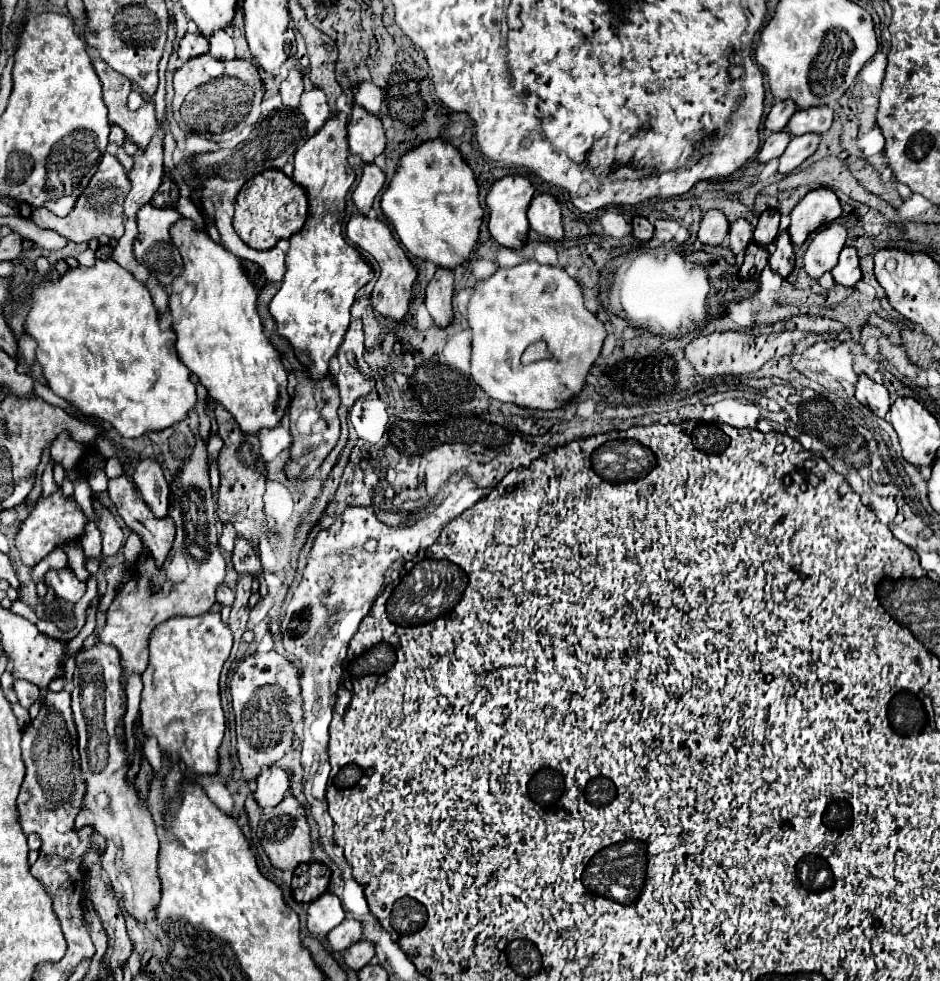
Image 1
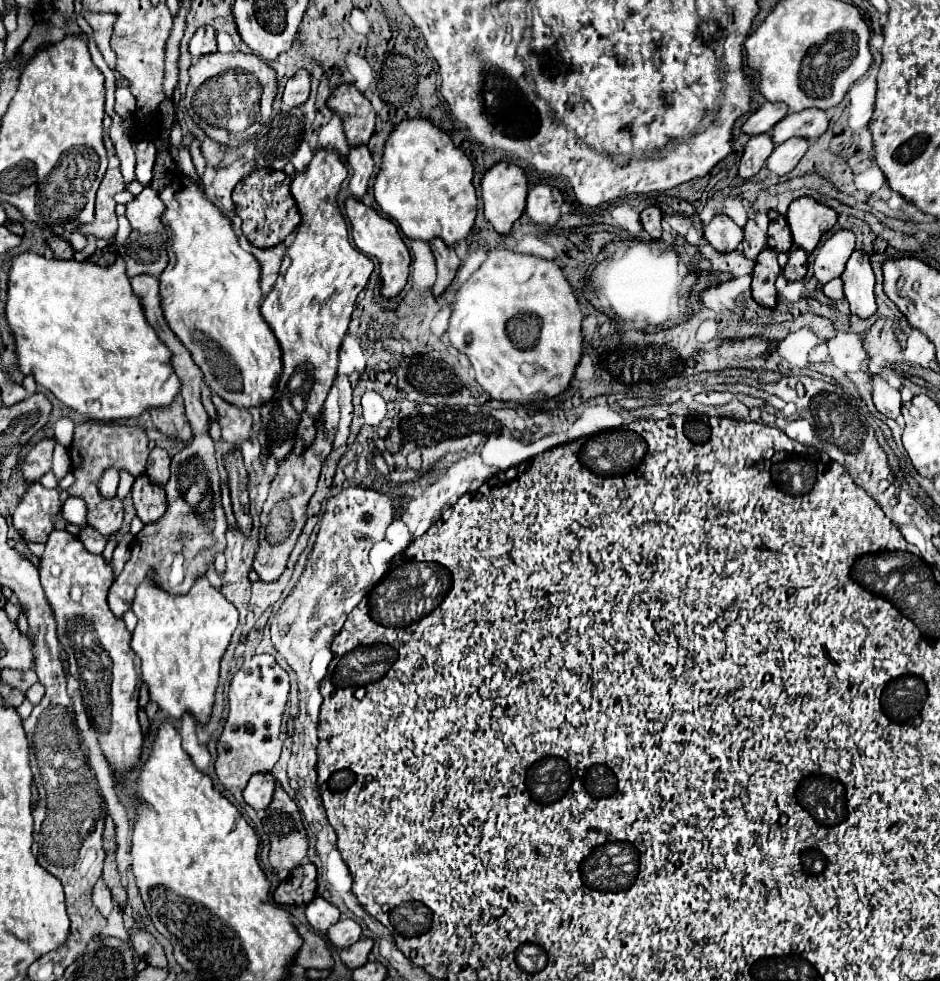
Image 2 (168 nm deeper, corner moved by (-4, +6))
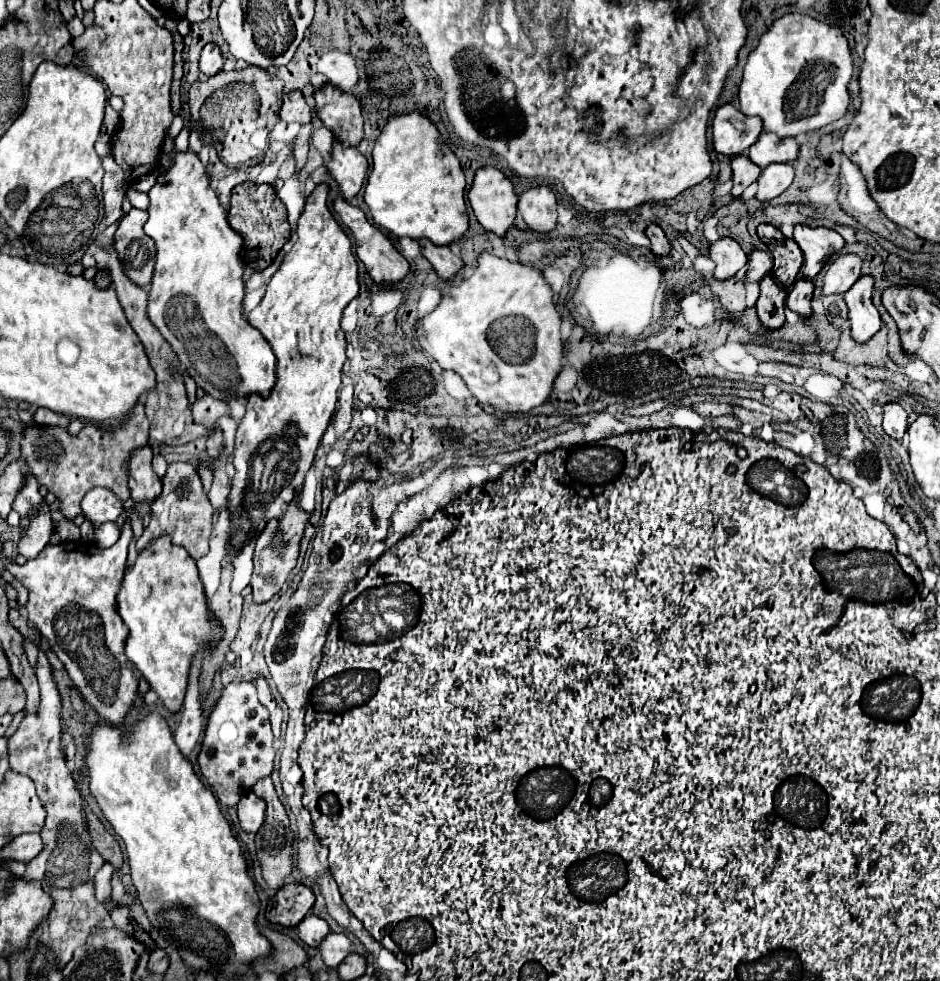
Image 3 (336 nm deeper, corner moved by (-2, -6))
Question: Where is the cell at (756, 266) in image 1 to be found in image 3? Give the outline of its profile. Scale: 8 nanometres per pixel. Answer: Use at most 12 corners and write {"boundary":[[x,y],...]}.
{"boundary":[[760,280],[756,312],[768,330],[784,324],[784,288]]}

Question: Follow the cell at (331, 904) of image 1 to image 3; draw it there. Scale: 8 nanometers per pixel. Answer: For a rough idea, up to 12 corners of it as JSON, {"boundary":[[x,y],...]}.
{"boundary":[[316,914],[298,924],[298,936],[308,946],[318,946],[330,926]]}

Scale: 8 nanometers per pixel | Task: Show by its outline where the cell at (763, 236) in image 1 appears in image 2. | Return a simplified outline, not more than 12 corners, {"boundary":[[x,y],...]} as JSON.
{"boundary":[[770,212],[768,246],[790,252],[792,232],[786,216]]}

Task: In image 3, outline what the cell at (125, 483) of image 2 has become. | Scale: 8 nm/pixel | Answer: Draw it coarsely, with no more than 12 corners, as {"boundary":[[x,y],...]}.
{"boundary":[[118,542],[48,544],[4,568],[28,620],[102,722],[122,726],[141,674],[116,614]]}

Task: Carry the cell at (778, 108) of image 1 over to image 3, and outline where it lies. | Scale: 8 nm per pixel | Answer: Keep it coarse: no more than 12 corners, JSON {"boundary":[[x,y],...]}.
{"boundary":[[720,106],[714,150],[748,152],[762,134],[762,120]]}

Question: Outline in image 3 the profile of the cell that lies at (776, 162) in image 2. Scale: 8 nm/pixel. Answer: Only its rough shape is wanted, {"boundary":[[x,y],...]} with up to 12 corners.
{"boundary":[[770,164],[758,178],[756,198],[768,202],[794,180],[792,164]]}

